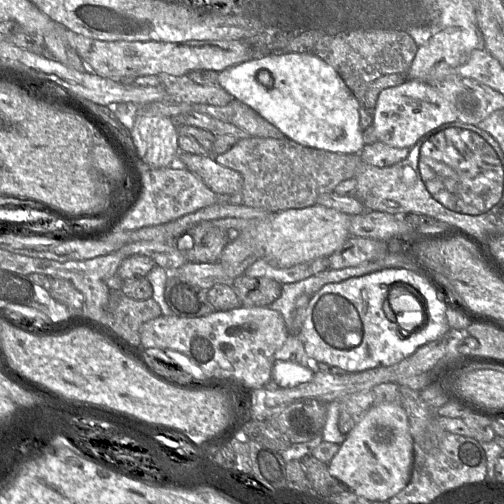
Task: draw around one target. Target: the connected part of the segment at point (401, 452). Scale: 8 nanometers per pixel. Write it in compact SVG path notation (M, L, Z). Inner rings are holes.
M379 403L346 435L328 470L356 494L370 501L388 501L409 483L413 461L414 444L405 409L397 403Z

